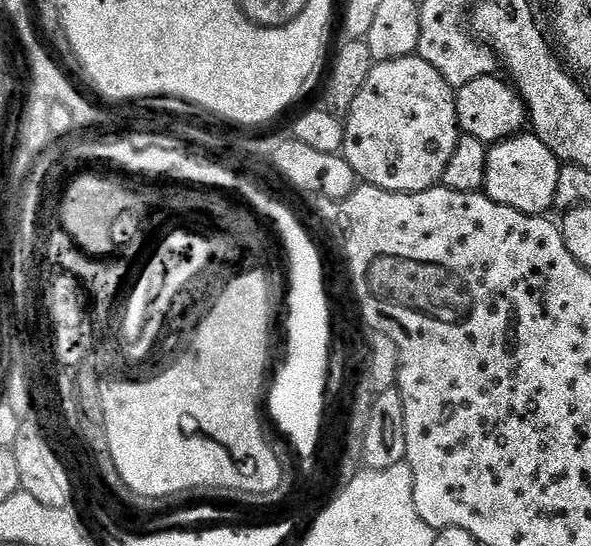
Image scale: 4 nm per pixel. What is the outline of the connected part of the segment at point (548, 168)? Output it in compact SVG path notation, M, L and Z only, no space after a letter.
M517 134L491 145L486 162L486 182L483 193L502 206L510 206L522 214L543 216L555 202L555 191L561 170L558 157L534 134Z

